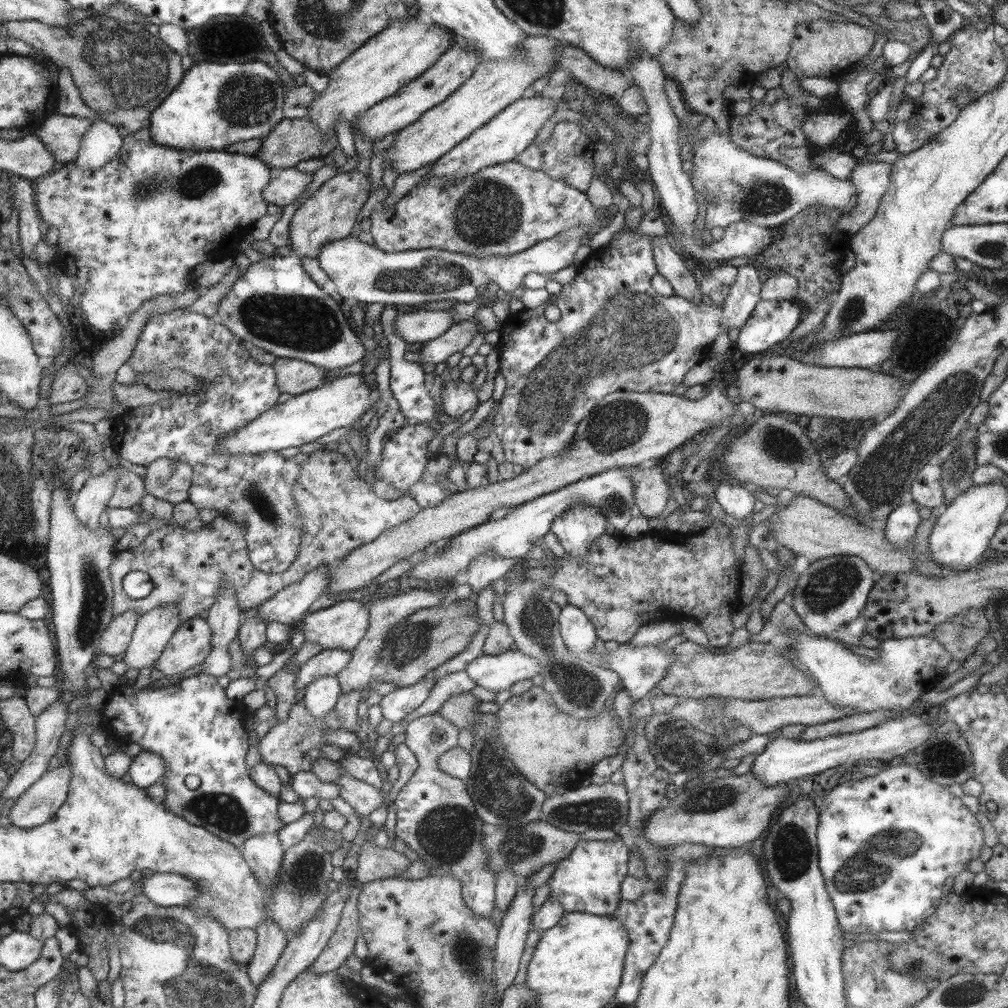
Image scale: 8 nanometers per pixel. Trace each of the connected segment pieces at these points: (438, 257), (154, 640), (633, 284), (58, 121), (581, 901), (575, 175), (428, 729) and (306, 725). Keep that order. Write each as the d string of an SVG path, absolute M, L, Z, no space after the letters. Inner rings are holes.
M583 226L569 228L551 239L533 244L527 250L509 256L493 255L483 259L434 248L387 253L372 244L347 236L321 246L315 258L319 261L319 268L335 285L336 294L346 304L363 302L374 304L378 309L384 305L411 305L438 300L471 302L477 295L477 290L489 282L497 284L502 291L508 293L515 290L529 272L546 276L574 264L573 255L581 245L581 238L588 235Z
M163 604L139 617L124 653L128 668L141 670L151 666L180 624L175 604Z
M625 228L619 229L612 237L613 239L599 250L591 250L585 261L578 267L576 275L571 281L561 285L559 293L555 295L549 295L549 303L554 304L559 309L559 319L556 321L548 321L543 316L544 310L542 307L530 308L528 310L521 310L518 312L509 313L505 321L503 321L499 328L500 340L497 345L499 369L498 372L503 375L505 379L505 391L502 398L498 401L499 408L495 412L495 416L492 421L493 430L495 436L499 439L501 448L503 449L504 458L507 462L511 462L511 465L515 467L519 465L523 467L523 470L535 467L543 458L547 456L555 456L559 452L563 452L567 446L569 446L569 440L573 438L575 428L578 428L578 424L590 414L590 412L609 395L609 392L613 393L615 390L625 392L653 392L660 394L671 393L673 386L677 386L685 372L695 366L697 362L701 362L705 356L709 356L709 346L714 342L716 335L719 332L728 332L730 329L741 329L747 322L747 318L753 312L755 305L760 301L759 290L762 286L762 275L759 271L750 265L742 265L735 268L735 280L733 284L729 286L727 290L727 296L725 300L717 306L717 304L711 303L710 305L697 304L693 306L691 302L687 302L685 298L661 298L661 294L655 292L651 288L650 281L653 276L658 272L655 268L655 260L653 253L651 253L651 237L648 235L642 235L635 237L633 235L633 229ZM661 360L661 368L643 368L651 362L657 362Z
M55 113L38 128L37 136L62 165L74 162L79 156L83 138L91 125L91 120L77 117L75 114L63 116Z
M616 836L612 840L577 842L569 857L557 862L546 885L549 897L559 900L565 913L585 912L597 916L611 916L620 900L620 885L627 876L629 850Z
M557 122L553 126L551 137L541 144L531 144L525 151L519 152L514 160L526 165L528 169L535 169L546 173L555 180L564 181L585 193L589 182L593 178L593 148L589 148L589 139L585 138L573 122Z
M435 711L409 721L399 739L415 756L417 768L405 785L400 788L393 801L397 820L395 822L396 839L398 842L403 841L411 851L417 854L420 862L429 867L443 869L449 876L462 882L462 897L467 903L467 908L471 908L471 912L479 918L489 918L493 910L493 884L496 878L493 872L486 868L486 853L482 848L484 822L481 817L478 817L473 798L466 790L465 780L443 772L438 764L439 755L457 746L458 728Z
M303 700L294 702L289 708L287 718L285 720L277 720L257 742L257 748L260 756L260 762L268 765L283 766L289 776L301 772L311 770L311 761L323 759L321 748L325 742L323 738L323 727L329 727L329 731L339 728L339 720L337 720L337 712L331 710L323 722L317 722L311 716L311 712L307 712L307 708L303 706Z

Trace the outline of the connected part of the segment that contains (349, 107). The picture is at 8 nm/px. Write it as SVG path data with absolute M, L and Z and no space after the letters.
M415 14L409 20L391 20L383 31L367 39L357 51L343 59L335 70L328 74L327 87L315 95L307 107L306 119L313 122L321 135L329 137L337 122L351 122L355 116L387 99L434 66L455 38L439 24L425 25Z

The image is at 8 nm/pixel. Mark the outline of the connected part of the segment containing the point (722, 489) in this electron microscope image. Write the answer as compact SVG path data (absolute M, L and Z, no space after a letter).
M719 484L714 490L715 501L723 507L725 514L731 515L736 520L741 520L753 510L755 500L746 489L741 486L731 486L731 484Z

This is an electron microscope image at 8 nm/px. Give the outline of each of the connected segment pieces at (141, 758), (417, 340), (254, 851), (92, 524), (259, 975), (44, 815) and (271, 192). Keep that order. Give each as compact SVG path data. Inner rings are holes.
M140 751L133 757L133 761L129 765L130 783L137 788L145 789L160 780L164 770L166 770L165 762L159 754Z
M449 310L412 311L396 315L393 328L407 345L418 346L443 335L455 324Z
M277 833L259 834L251 836L241 846L241 854L247 866L256 876L258 884L270 892L276 884L279 865L284 854L284 848L277 839Z
M110 466L102 475L89 477L83 488L77 492L75 514L91 530L102 526L99 518L103 512L109 511L109 501L115 495L117 480L116 467Z
M269 918L261 920L254 931L256 948L251 961L246 964L246 968L247 976L250 977L255 986L258 986L280 958L285 944L288 942L288 936Z
M69 762L47 771L17 799L7 815L10 825L33 829L53 820L68 799L72 778Z
M294 167L276 170L276 176L263 187L263 200L279 207L287 206L299 198L311 178L312 175L303 174Z

